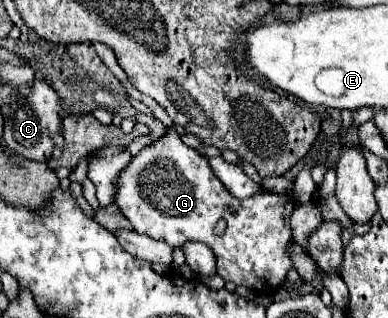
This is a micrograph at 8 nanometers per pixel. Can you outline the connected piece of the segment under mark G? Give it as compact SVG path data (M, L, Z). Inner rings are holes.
M171 128L167 130L167 134L163 138L159 138L151 146L143 148L135 158L131 158L129 166L125 168L125 174L121 174L121 182L117 182L117 184L119 184L119 192L117 192L115 204L129 218L135 232L147 234L155 240L165 240L173 248L181 248L188 241L207 244L215 252L217 274L227 282L245 286L259 294L269 294L269 292L281 288L287 272L291 268L295 268L291 254L289 254L289 246L293 242L289 216L295 208L295 198L291 198L289 194L273 194L273 192L265 192L265 190L261 190L245 200L235 198L221 184L221 180L213 174L209 160L205 156L201 156L197 150L185 146L181 142L179 134ZM221 218L227 220L227 228L223 234L217 234L215 228Z

